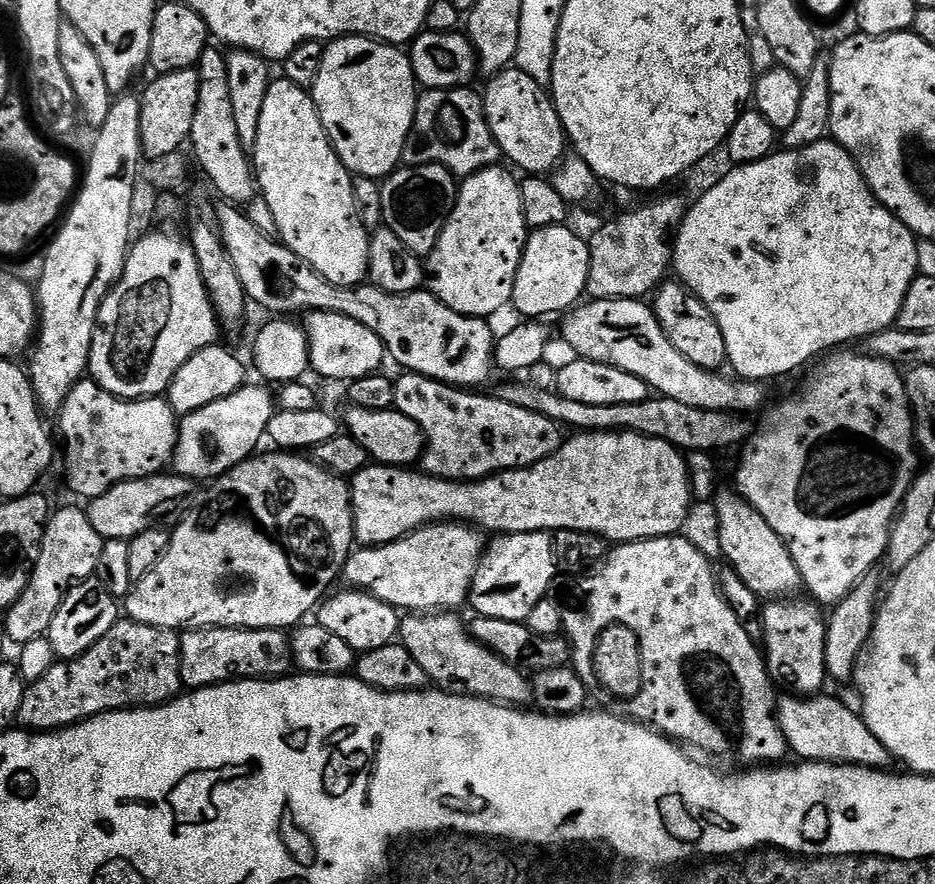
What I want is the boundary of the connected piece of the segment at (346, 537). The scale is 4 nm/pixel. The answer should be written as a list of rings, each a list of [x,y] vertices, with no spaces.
[[[272,450],[269,456],[260,455],[256,454],[243,460],[225,476],[211,481],[207,485],[208,492],[202,493],[200,501],[196,505],[193,503],[183,513],[183,516],[185,515],[184,521],[176,529],[171,529],[168,549],[164,551],[164,557],[142,579],[135,581],[132,591],[123,601],[122,608],[127,619],[139,624],[149,624],[155,628],[169,630],[187,630],[190,628],[279,628],[292,630],[307,617],[304,615],[308,611],[309,615],[320,601],[325,599],[326,593],[333,587],[331,584],[338,580],[344,563],[354,551],[352,493],[349,485],[341,477],[329,472],[328,469],[321,468],[315,460],[307,455],[293,454],[283,450]]]

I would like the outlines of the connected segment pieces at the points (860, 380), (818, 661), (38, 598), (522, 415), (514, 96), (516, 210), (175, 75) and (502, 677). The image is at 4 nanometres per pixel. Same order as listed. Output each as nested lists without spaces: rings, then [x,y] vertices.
[[[832,350],[827,353],[811,369],[812,373],[804,380],[804,385],[793,396],[785,398],[781,404],[769,407],[763,413],[764,425],[751,433],[746,447],[743,449],[744,457],[740,460],[740,469],[736,472],[735,491],[739,492],[745,500],[766,518],[766,522],[774,529],[774,534],[786,542],[790,550],[790,558],[794,558],[794,566],[798,566],[800,578],[805,589],[812,591],[811,599],[817,605],[835,606],[840,600],[846,598],[865,575],[877,567],[876,563],[885,559],[888,551],[888,533],[892,531],[892,521],[896,519],[904,496],[912,481],[918,475],[916,460],[918,461],[918,449],[916,436],[912,433],[912,407],[908,404],[908,395],[904,385],[904,376],[901,369],[877,356],[869,356],[863,351],[848,352],[852,350]]]
[[[776,598],[765,603],[762,608],[764,620],[764,644],[762,640],[762,655],[768,666],[768,675],[777,685],[780,684],[789,693],[797,696],[814,696],[821,691],[824,680],[829,679],[826,666],[826,620],[820,617],[821,609],[815,603],[800,598]]]
[[[83,507],[80,508],[60,508],[51,513],[48,523],[44,525],[44,537],[40,543],[40,553],[36,555],[32,564],[32,576],[28,580],[26,590],[22,590],[20,597],[7,609],[4,620],[4,632],[13,640],[16,646],[30,642],[30,638],[38,638],[45,635],[58,610],[58,606],[64,601],[64,594],[74,584],[79,584],[81,580],[95,577],[98,558],[102,554],[102,546],[105,539],[90,526],[90,518]]]
[[[405,371],[404,376],[395,377],[394,383],[394,408],[395,411],[406,414],[406,418],[414,418],[414,422],[418,422],[418,426],[424,435],[424,455],[422,457],[422,468],[427,475],[438,476],[442,480],[459,480],[461,482],[471,482],[473,480],[485,480],[487,476],[497,476],[499,472],[513,472],[515,468],[529,468],[538,462],[542,462],[546,458],[550,458],[550,454],[554,454],[560,449],[562,443],[561,425],[555,420],[546,418],[546,414],[538,414],[534,410],[522,410],[522,406],[510,406],[510,402],[502,402],[498,398],[494,398],[490,394],[484,394],[476,390],[465,390],[450,384],[444,384],[441,380],[431,380],[428,376],[419,376],[417,372]]]
[[[515,66],[504,68],[487,83],[482,88],[484,117],[490,126],[490,134],[494,134],[494,142],[498,142],[501,157],[509,160],[513,169],[521,168],[528,176],[547,177],[555,172],[566,155],[570,141],[564,135],[564,127],[549,89],[534,82],[530,74],[522,74],[522,70]]]
[[[500,166],[483,168],[459,185],[456,205],[438,238],[438,246],[434,246],[434,250],[426,258],[427,287],[432,295],[450,306],[450,310],[454,310],[459,316],[492,318],[495,312],[502,311],[504,307],[507,309],[512,303],[514,282],[530,229],[522,214],[517,177],[512,177],[511,171],[503,172],[502,169]]]
[[[196,68],[157,75],[155,79],[140,96],[140,143],[148,160],[181,151],[191,137],[194,114],[198,110],[200,74]]]
[[[408,614],[401,619],[399,643],[406,650],[422,670],[426,670],[429,681],[433,685],[442,686],[443,691],[454,696],[477,696],[483,700],[495,700],[497,704],[509,706],[528,706],[533,703],[532,681],[520,669],[510,666],[498,654],[494,654],[486,646],[482,646],[472,637],[471,631],[459,620],[456,614]]]

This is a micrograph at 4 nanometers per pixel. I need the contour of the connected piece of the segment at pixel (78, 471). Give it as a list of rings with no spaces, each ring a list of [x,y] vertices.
[[[91,378],[79,380],[66,394],[58,413],[60,436],[64,439],[64,468],[68,471],[68,488],[85,501],[106,494],[115,484],[127,480],[141,480],[161,475],[169,467],[172,452],[176,449],[180,426],[178,414],[168,405],[167,399],[124,400],[107,392]]]

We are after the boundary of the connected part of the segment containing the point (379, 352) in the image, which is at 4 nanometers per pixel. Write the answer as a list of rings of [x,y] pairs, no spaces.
[[[309,312],[303,317],[302,327],[308,335],[308,362],[311,371],[325,376],[328,380],[351,382],[361,380],[381,371],[386,361],[384,343],[362,322],[346,318],[346,314],[333,312]]]

